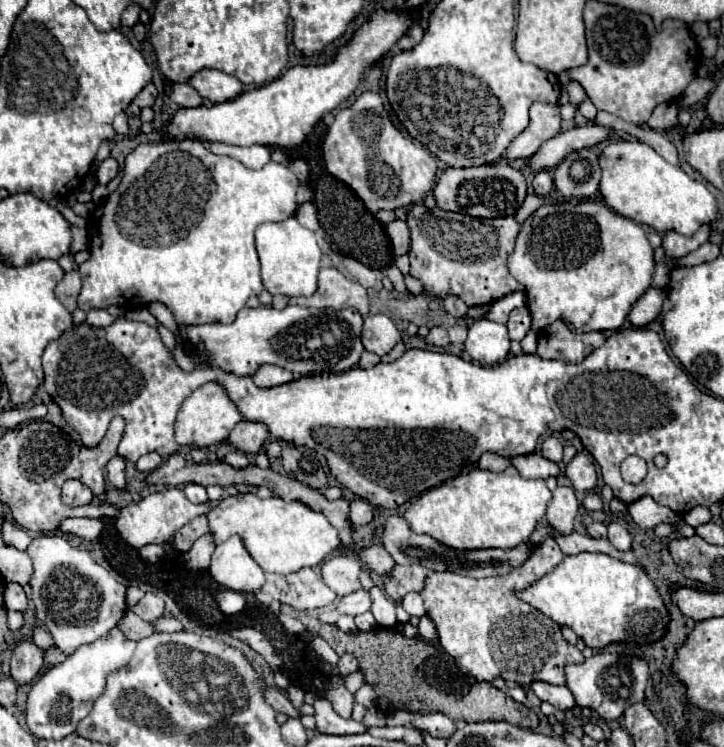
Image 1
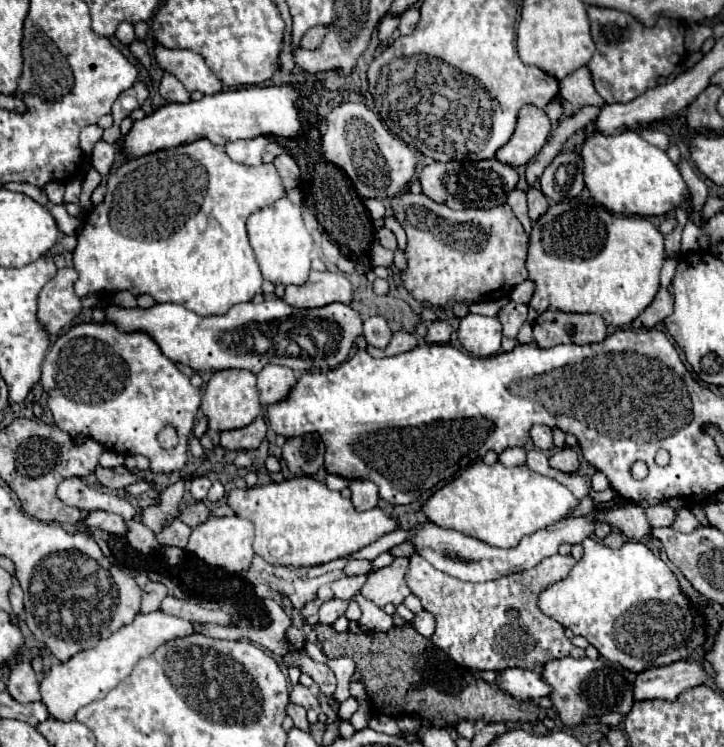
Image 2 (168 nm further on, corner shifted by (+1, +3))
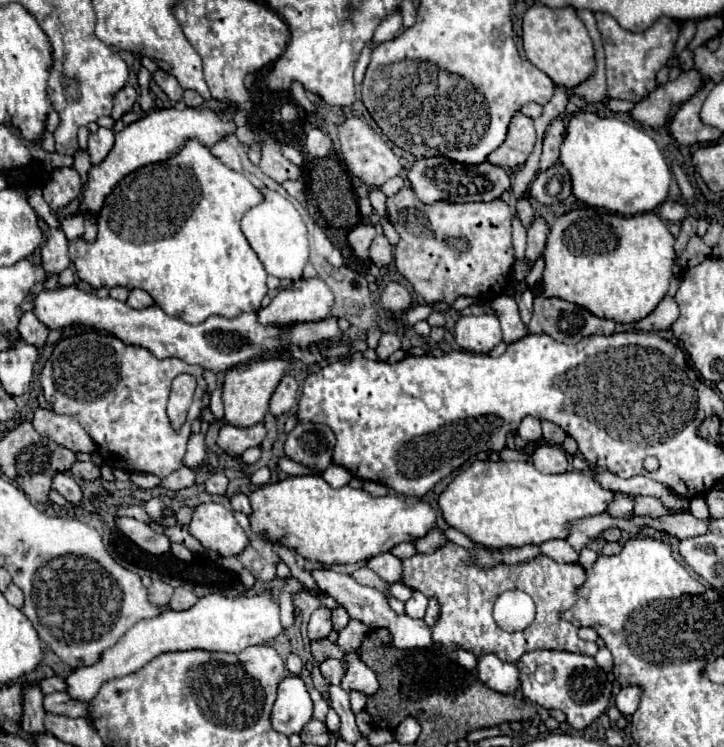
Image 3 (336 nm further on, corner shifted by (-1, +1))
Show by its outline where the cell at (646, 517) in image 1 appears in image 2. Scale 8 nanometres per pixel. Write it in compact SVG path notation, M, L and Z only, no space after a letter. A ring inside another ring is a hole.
M677 508L675 520L673 520L673 530L677 530L677 532L693 532L695 528L699 528L699 522L695 520L693 512L689 508Z

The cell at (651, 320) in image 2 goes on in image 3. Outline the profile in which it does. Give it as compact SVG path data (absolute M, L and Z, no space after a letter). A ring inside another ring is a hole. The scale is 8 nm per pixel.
M665 296L649 316L635 322L635 328L637 330L659 332L659 330L667 330L677 318L679 318L679 308L677 308L675 300L671 296Z

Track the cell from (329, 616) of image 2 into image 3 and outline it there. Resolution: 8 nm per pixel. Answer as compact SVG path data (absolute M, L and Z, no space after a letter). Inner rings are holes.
M319 608L311 614L311 620L309 620L309 626L307 626L307 634L309 634L309 640L321 640L321 638L327 638L329 632L331 632L331 612L329 608Z

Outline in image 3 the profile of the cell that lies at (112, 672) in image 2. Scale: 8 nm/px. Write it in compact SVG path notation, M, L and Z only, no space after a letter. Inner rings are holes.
M269 590L257 592L257 594L241 594L241 596L227 596L223 592L213 592L203 596L195 606L183 612L165 610L163 614L141 620L133 628L125 632L125 636L109 650L103 652L101 660L93 666L77 668L67 678L67 692L77 700L93 700L99 692L101 684L127 676L131 672L137 672L143 668L149 660L163 652L179 652L179 650L207 650L207 652L231 652L239 654L247 646L253 644L265 644L273 638L277 638L283 632L281 620L279 620L279 604L273 598Z

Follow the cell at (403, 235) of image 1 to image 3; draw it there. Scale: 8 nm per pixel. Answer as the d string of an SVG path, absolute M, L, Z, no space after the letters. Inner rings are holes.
M377 234L375 240L371 242L371 246L369 246L369 258L379 268L387 266L393 260L393 246L389 244L389 240L383 234Z

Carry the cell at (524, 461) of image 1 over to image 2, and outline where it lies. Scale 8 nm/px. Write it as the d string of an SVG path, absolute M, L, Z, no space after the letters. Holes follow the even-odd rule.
M509 448L499 454L499 462L505 466L523 466L523 464L527 464L527 450L525 448Z

